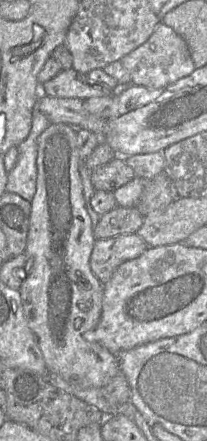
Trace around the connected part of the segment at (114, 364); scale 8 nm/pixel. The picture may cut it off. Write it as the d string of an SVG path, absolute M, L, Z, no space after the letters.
M51 123L37 139L37 179L36 179L36 193L31 202L31 213L29 221L29 229L27 235L27 245L25 253L30 259L30 271L26 279L21 284L19 290L24 317L28 327L34 334L38 346L43 354L45 364L49 373L54 373L67 381L77 383L80 387L84 388L104 388L120 371L120 363L118 355L112 354L104 346L94 341L87 341L84 339L83 334L87 331L93 330L101 317L102 312L102 299L103 299L103 283L94 275L90 267L90 256L96 240L91 218L85 207L85 200L83 195L83 185L79 173L79 166L83 163L79 155L77 145L78 129L71 125L58 123Z

